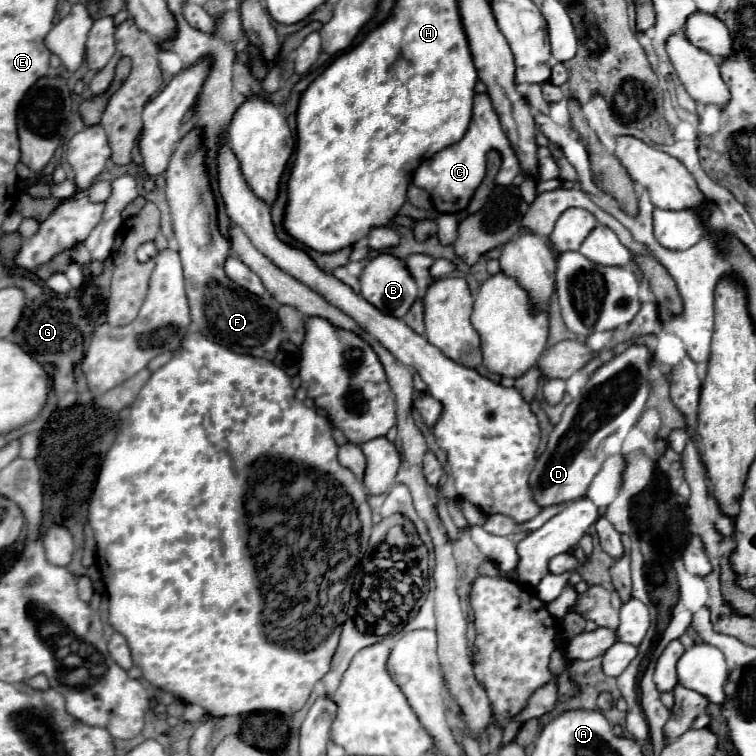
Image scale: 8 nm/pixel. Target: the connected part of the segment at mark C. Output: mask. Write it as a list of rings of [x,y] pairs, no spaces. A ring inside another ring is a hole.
[[[482,93],[482,95],[474,97],[474,111],[472,111],[472,121],[466,131],[466,137],[460,143],[436,153],[432,159],[422,161],[414,173],[412,183],[430,193],[432,203],[440,213],[458,215],[468,207],[472,193],[478,189],[478,185],[482,183],[482,179],[486,175],[486,153],[490,149],[498,149],[502,153],[502,169],[496,175],[496,183],[510,185],[512,179],[520,173],[520,165],[518,165],[518,159],[516,159],[502,127],[500,127],[498,115],[492,109],[490,97],[486,93]]]

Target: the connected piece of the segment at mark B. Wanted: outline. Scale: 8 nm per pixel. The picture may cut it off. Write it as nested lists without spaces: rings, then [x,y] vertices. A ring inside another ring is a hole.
[[[380,253],[378,257],[368,261],[368,265],[364,267],[364,271],[360,275],[360,287],[362,287],[360,295],[366,301],[370,301],[378,309],[388,311],[390,315],[396,315],[396,317],[404,317],[418,297],[418,285],[414,281],[414,277],[410,275],[406,263],[392,253]]]

